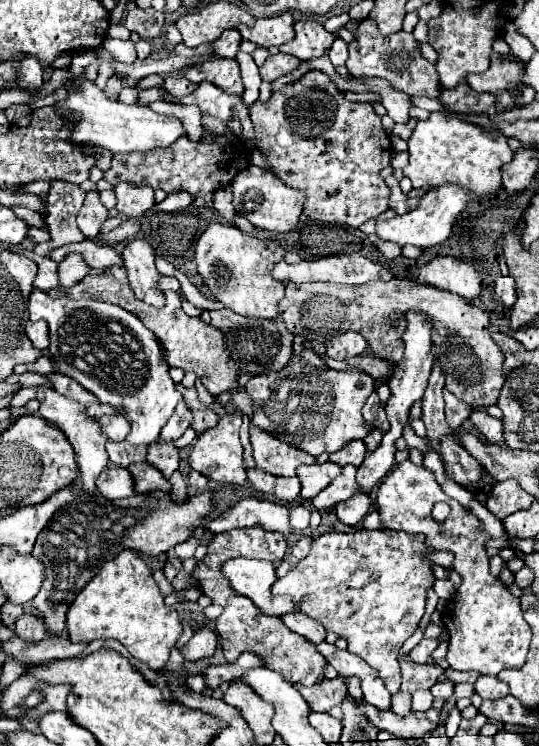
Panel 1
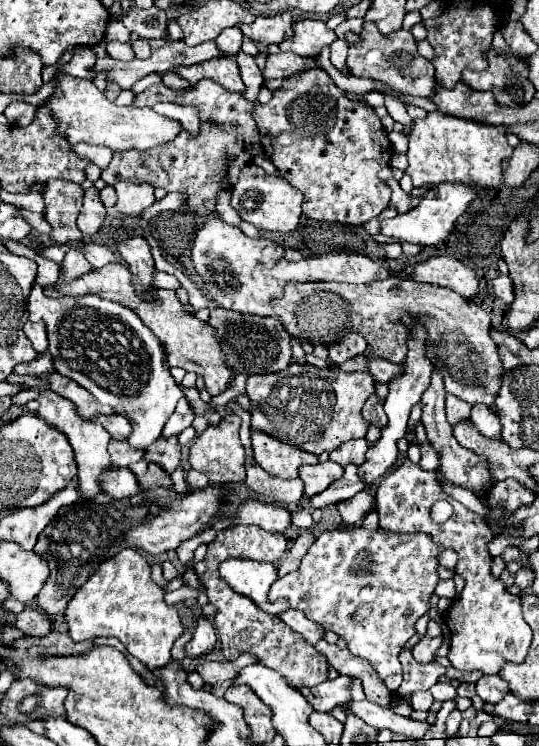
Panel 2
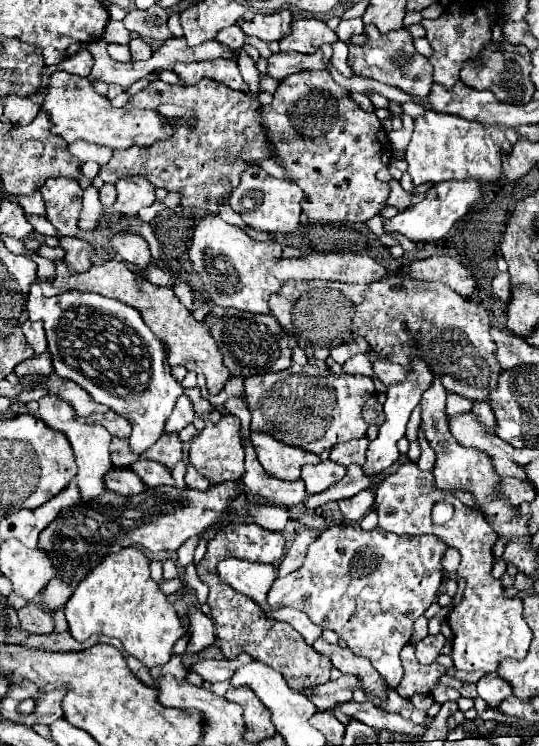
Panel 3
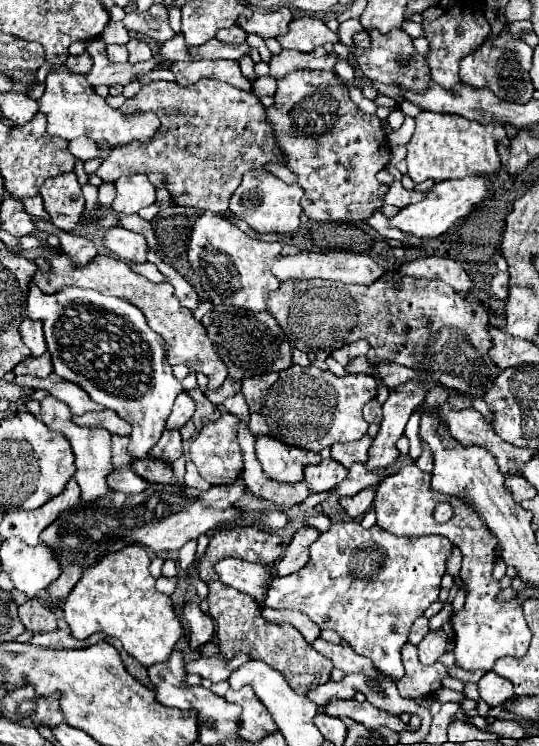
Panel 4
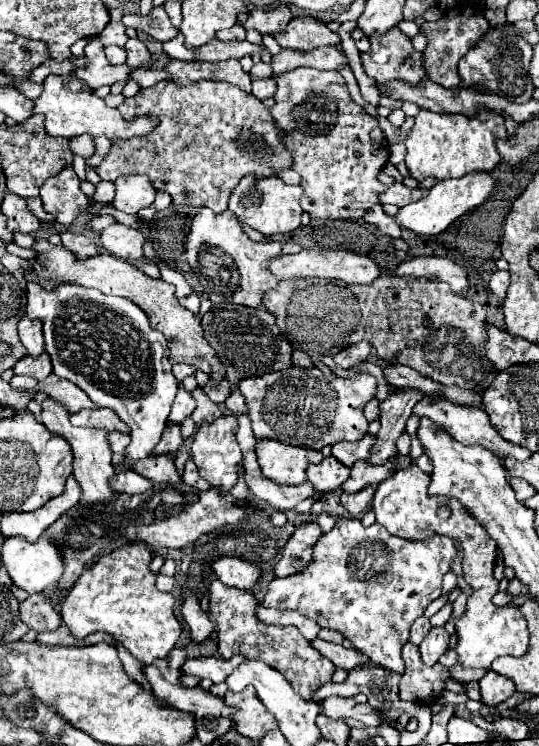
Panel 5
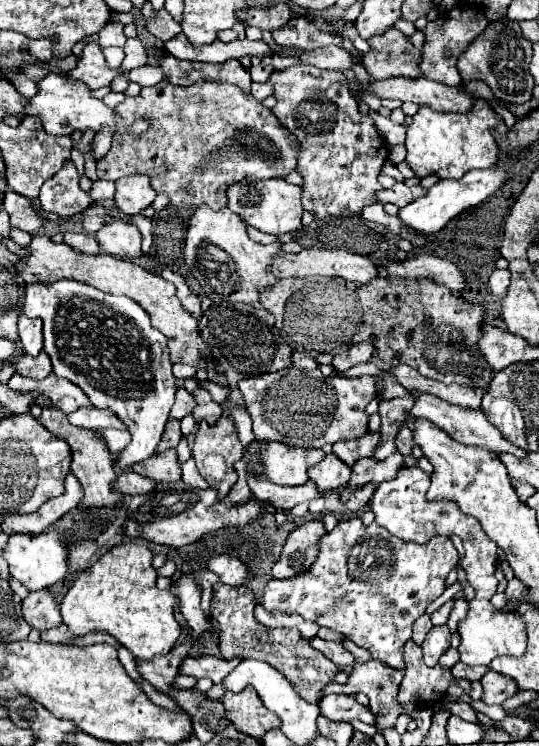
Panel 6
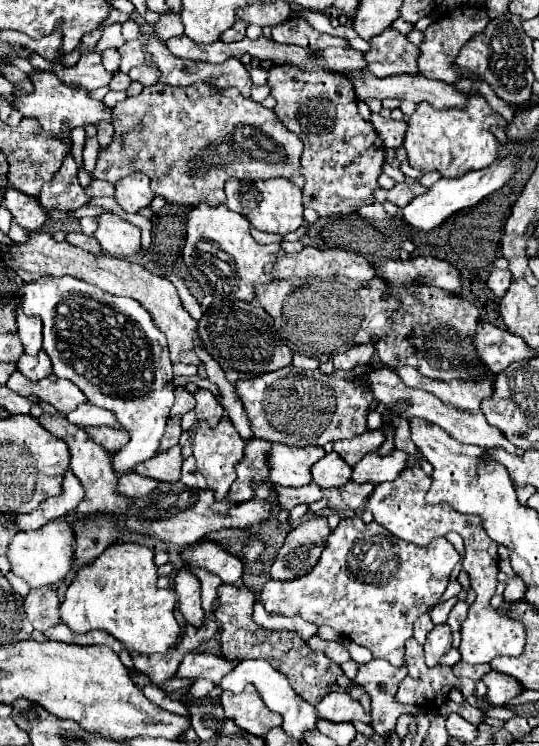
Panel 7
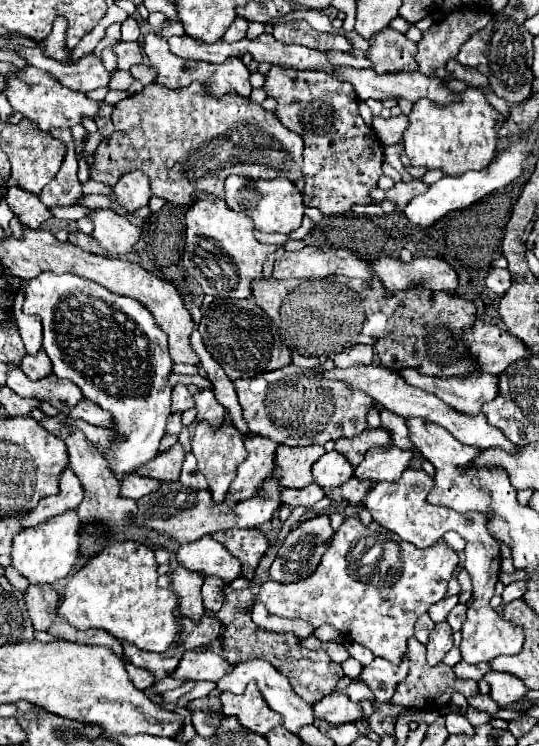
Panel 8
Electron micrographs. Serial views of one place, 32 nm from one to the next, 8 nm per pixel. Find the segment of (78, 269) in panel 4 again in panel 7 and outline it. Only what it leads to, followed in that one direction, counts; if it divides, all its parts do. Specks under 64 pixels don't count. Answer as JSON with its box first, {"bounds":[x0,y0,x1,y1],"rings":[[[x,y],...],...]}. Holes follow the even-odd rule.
{"bounds":[2,232,200,364],"rings":[[[28,232],[28,242],[12,242],[2,246],[2,256],[6,256],[6,264],[18,274],[24,282],[38,280],[44,274],[52,276],[76,276],[82,278],[90,284],[98,284],[102,290],[112,292],[114,296],[130,296],[138,300],[152,316],[154,324],[166,334],[168,338],[168,348],[170,348],[170,358],[172,362],[182,362],[182,364],[200,364],[192,338],[196,334],[196,320],[184,310],[178,292],[174,284],[166,278],[160,278],[148,270],[144,270],[140,264],[134,264],[124,258],[112,258],[112,256],[94,256],[90,252],[84,252],[82,248],[76,248],[68,242],[56,242],[48,232]]]}

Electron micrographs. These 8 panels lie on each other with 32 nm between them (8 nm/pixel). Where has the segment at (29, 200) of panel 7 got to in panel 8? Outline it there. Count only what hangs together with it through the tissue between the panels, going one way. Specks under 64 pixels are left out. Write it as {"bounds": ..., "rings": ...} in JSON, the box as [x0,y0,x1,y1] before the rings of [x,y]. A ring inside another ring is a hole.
{"bounds":[6,186,52,228],"rings":[[[10,186],[6,198],[8,198],[8,204],[10,204],[12,212],[18,214],[20,224],[26,224],[30,228],[40,228],[40,224],[44,220],[52,218],[52,212],[40,202],[38,194],[22,192],[22,188]]]}

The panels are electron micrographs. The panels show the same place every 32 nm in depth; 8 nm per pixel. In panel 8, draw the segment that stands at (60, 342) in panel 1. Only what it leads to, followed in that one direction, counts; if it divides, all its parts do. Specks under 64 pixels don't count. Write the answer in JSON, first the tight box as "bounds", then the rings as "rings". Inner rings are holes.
{"bounds":[24,272,172,476],"rings":[[[42,272],[24,286],[24,314],[38,314],[44,326],[44,350],[52,360],[54,374],[74,382],[86,398],[96,402],[100,408],[112,414],[112,430],[122,438],[118,444],[110,444],[102,450],[108,468],[114,476],[126,476],[136,472],[142,464],[156,458],[160,440],[166,430],[166,420],[170,416],[170,394],[168,376],[172,372],[172,360],[168,354],[168,340],[162,328],[158,328],[154,316],[146,306],[134,298],[118,296],[92,280],[84,280],[74,274],[54,274]]]}

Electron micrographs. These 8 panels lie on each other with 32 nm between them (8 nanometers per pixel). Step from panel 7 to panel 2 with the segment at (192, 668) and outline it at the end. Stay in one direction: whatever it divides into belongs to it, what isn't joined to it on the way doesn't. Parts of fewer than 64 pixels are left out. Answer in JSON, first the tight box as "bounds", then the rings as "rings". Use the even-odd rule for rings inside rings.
{"bounds":[196,654,258,684],"rings":[[[240,654],[236,660],[232,662],[204,662],[196,668],[196,672],[204,678],[206,684],[216,684],[216,682],[224,682],[224,680],[232,680],[240,668],[258,662],[252,654]]]}

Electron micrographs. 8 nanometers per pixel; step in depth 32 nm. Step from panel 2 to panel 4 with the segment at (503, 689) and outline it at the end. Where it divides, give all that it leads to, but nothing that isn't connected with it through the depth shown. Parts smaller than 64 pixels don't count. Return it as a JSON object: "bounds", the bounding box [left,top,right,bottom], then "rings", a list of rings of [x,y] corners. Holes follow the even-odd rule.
{"bounds":[478,672,514,706],"rings":[[[486,672],[478,682],[478,692],[488,706],[498,706],[514,696],[514,686],[496,672]]]}

